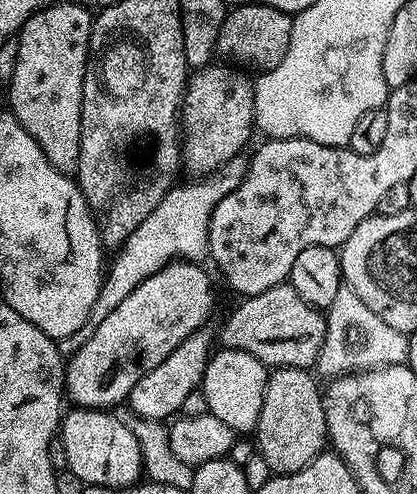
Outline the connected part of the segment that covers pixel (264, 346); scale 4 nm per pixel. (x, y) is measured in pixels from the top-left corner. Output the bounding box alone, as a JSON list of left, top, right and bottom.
[219,283,325,369]

